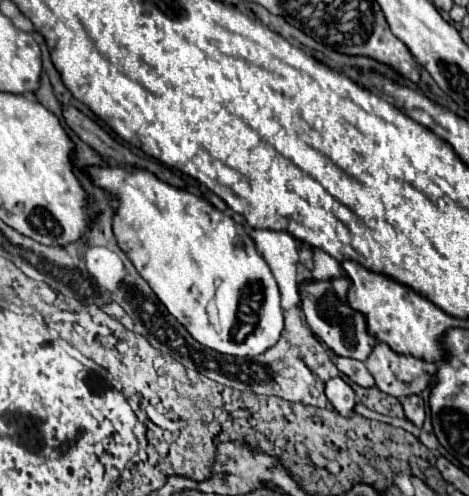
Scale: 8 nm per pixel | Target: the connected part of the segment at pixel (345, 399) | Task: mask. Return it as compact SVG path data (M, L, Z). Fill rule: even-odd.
M331 379L325 387L325 393L327 393L327 399L333 403L335 411L341 413L343 417L351 417L353 415L353 409L355 409L355 393L353 389L343 381L343 379Z

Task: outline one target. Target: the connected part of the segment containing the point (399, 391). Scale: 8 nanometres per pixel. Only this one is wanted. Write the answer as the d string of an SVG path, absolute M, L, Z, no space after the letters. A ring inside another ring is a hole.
M377 343L367 359L367 369L373 375L377 387L397 399L409 395L421 395L437 373L435 363L427 363L415 357L397 355L389 345Z

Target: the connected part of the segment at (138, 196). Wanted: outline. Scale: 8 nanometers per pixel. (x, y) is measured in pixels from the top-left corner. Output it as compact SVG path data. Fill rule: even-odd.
M105 165L91 167L89 173L99 187L121 199L113 219L119 247L195 341L235 357L261 355L279 341L283 331L279 289L243 227L205 199L171 187L145 169ZM217 281L221 281L221 295L217 295ZM211 303L213 315L207 313Z

